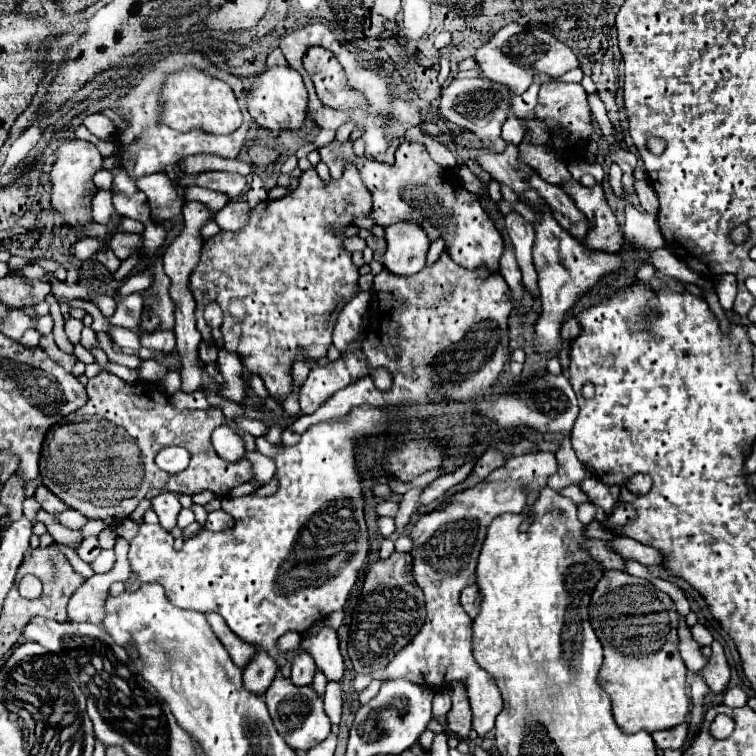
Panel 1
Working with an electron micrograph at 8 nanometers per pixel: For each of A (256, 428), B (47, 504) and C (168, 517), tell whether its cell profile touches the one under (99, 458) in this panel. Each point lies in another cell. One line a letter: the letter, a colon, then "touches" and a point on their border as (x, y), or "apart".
A: touches (242, 429)
B: touches (56, 495)
C: touches (170, 491)

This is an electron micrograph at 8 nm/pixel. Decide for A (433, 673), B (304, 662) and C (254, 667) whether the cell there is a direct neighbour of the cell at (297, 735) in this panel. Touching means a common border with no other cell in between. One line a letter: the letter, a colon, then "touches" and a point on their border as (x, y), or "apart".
A: apart
B: touches (299, 685)
C: touches (271, 683)

